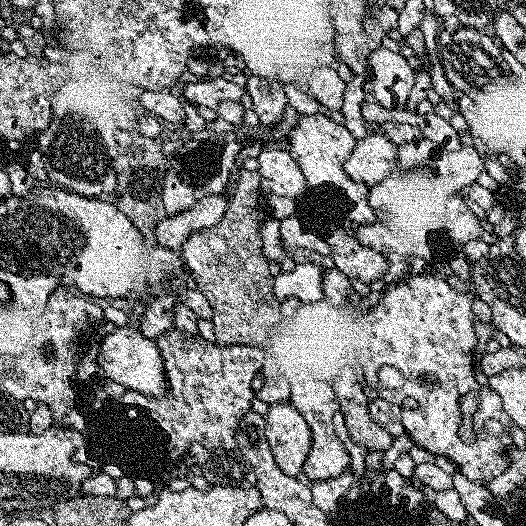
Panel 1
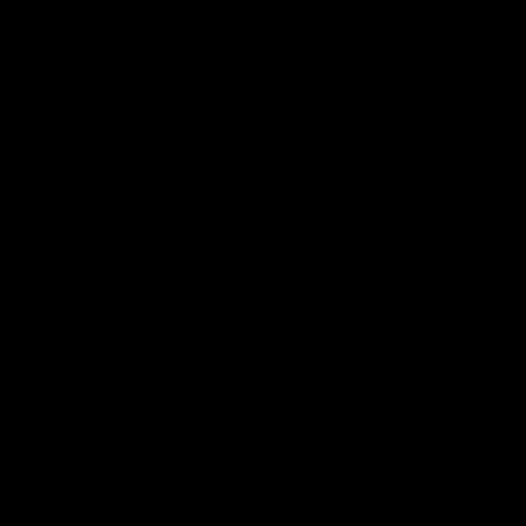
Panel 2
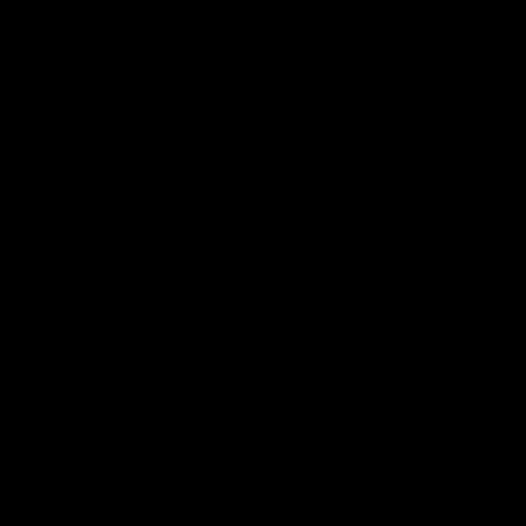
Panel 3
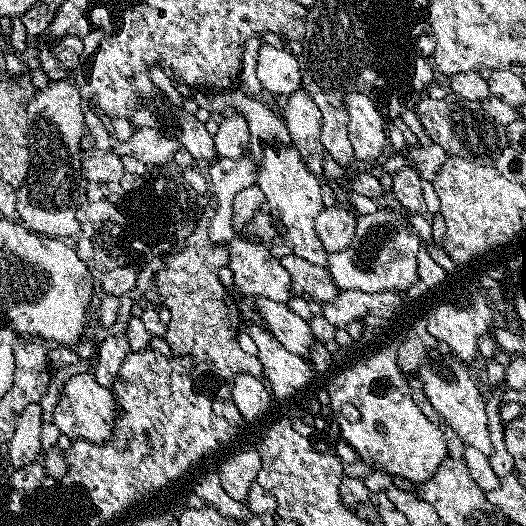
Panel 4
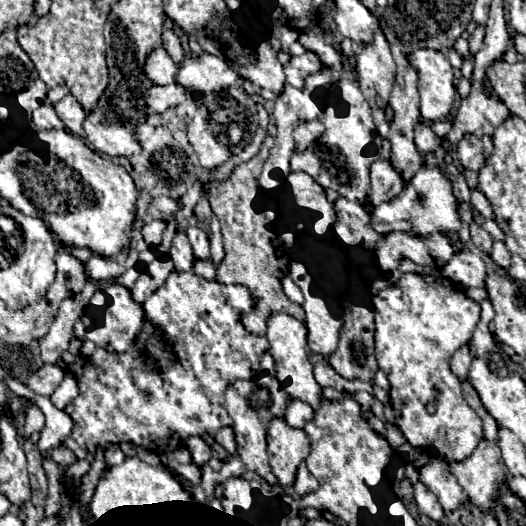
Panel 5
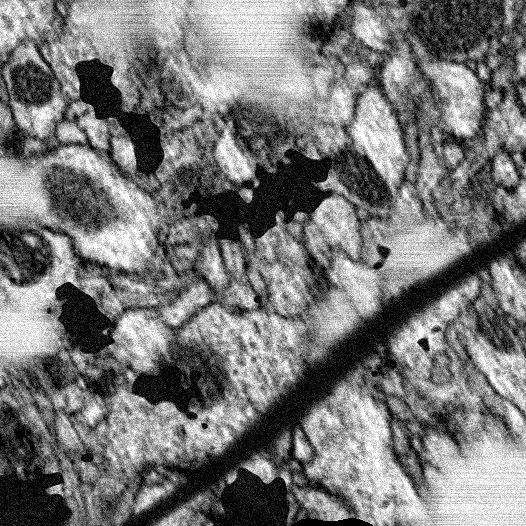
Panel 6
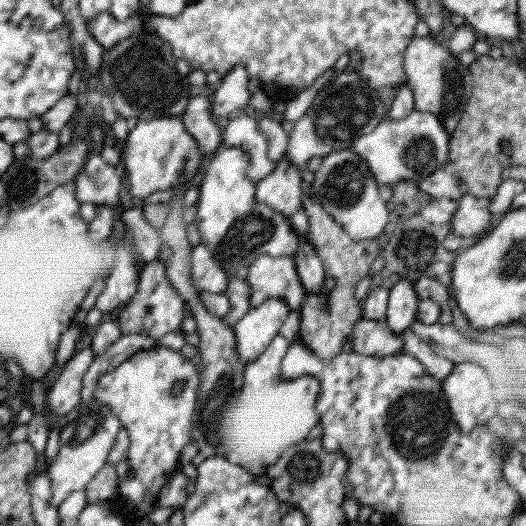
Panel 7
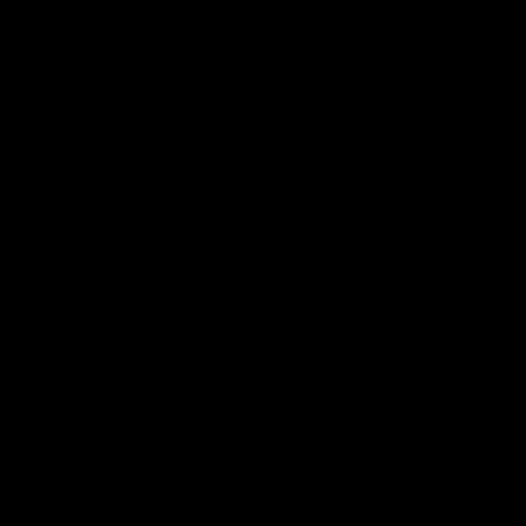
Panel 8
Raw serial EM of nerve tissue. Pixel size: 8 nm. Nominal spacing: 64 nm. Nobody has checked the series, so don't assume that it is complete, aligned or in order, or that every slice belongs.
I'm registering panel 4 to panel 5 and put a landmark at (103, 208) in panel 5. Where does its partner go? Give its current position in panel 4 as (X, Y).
(49, 294)

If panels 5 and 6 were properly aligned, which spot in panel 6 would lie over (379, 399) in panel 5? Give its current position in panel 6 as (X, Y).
(375, 363)

